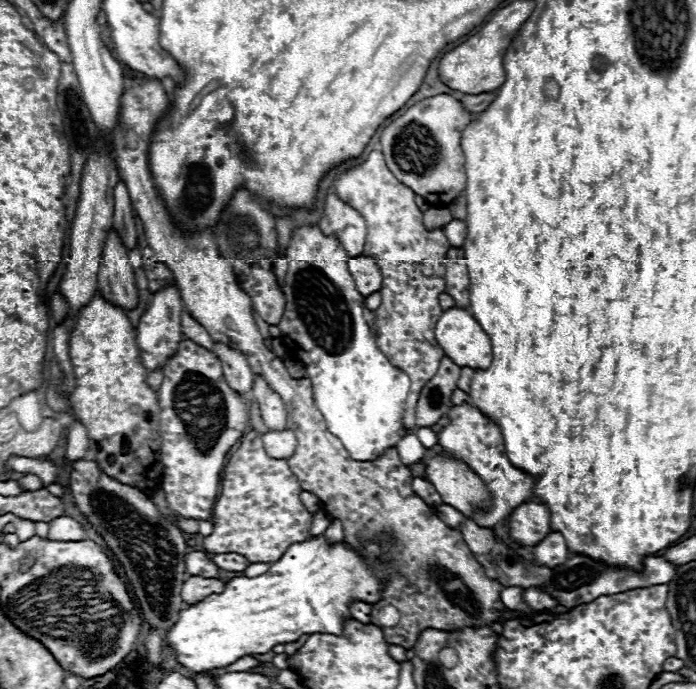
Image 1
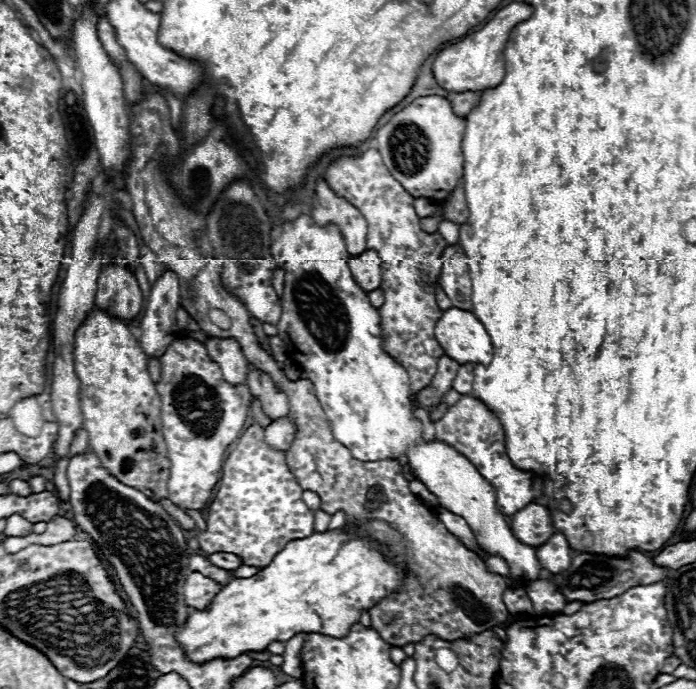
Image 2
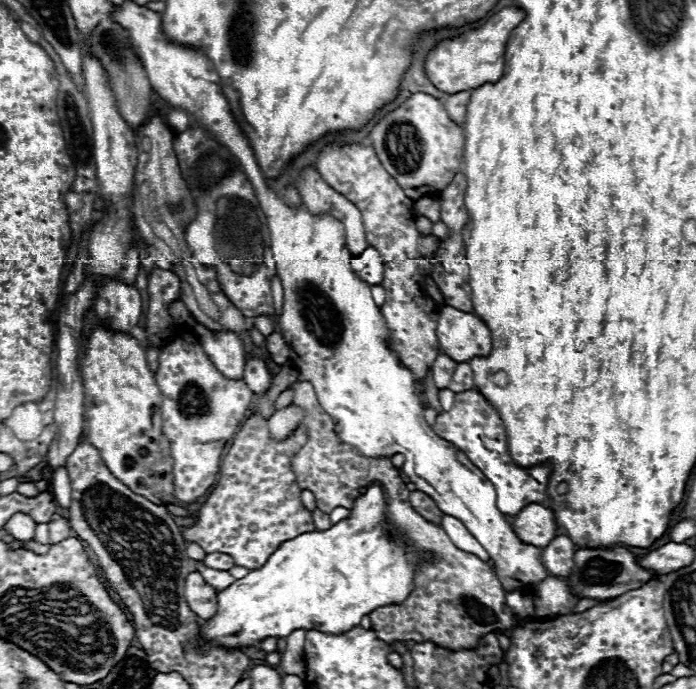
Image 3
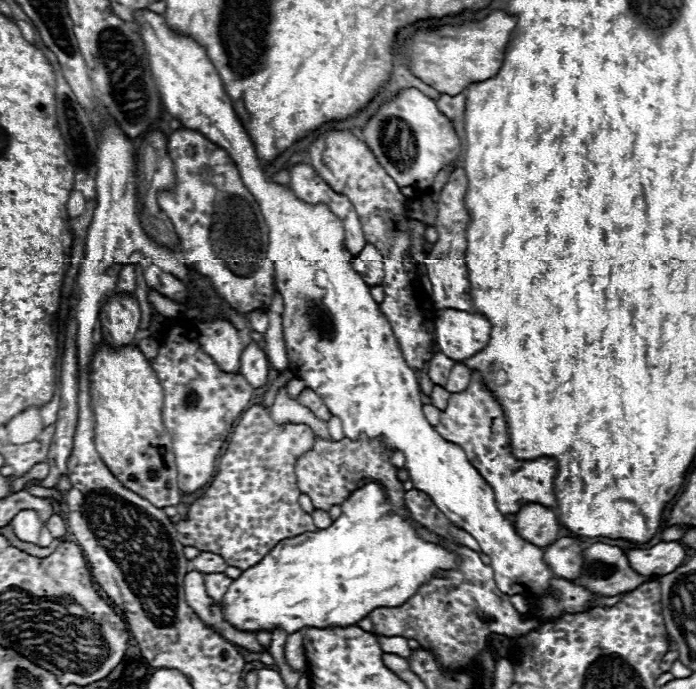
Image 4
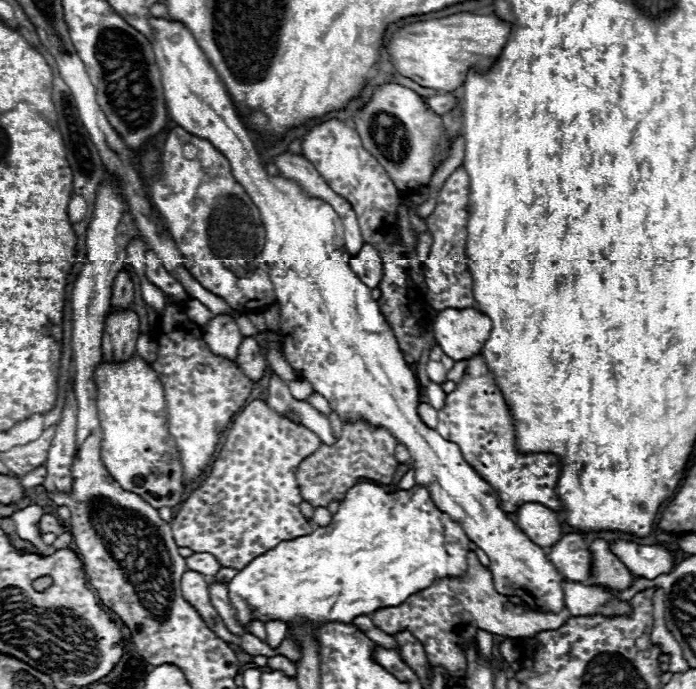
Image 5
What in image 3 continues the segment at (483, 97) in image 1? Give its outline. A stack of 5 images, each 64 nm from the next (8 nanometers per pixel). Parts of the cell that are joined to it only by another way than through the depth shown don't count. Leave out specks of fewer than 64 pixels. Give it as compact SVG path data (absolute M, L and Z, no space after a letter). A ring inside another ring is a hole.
M466 90L466 92L458 92L458 94L448 94L446 98L442 98L444 108L448 110L448 116L450 116L458 126L464 124L464 114L466 114L468 100L470 100L470 92L468 92L468 90Z

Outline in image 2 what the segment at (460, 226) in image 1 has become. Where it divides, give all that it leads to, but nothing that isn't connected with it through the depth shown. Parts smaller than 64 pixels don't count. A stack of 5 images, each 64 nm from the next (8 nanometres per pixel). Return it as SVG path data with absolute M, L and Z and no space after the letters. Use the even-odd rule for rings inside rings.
M442 220L440 224L438 224L438 230L436 230L448 244L456 244L458 242L458 232L460 232L460 228L456 226L456 224L452 224L452 222L448 222L448 220Z

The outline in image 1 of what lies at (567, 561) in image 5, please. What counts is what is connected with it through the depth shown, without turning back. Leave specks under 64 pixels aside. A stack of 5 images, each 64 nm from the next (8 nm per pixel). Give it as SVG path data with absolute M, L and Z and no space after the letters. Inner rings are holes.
M550 532L540 544L536 544L532 548L532 552L534 552L538 564L544 564L548 568L556 568L572 556L572 552L568 550L566 540L560 532Z

